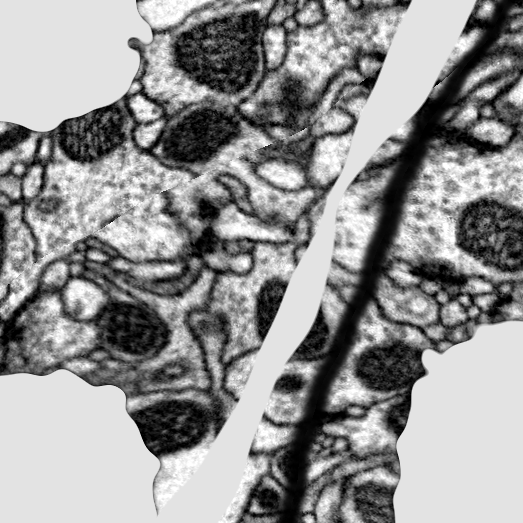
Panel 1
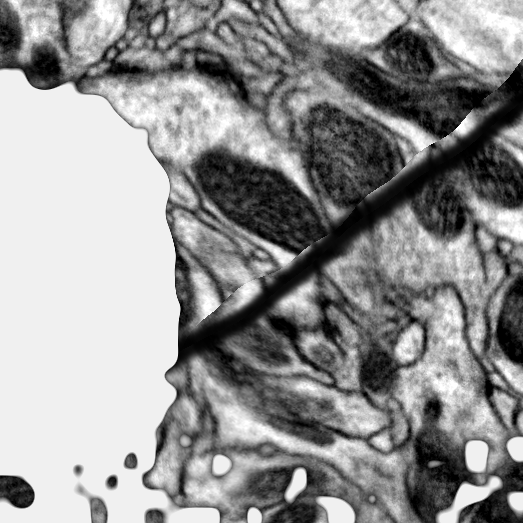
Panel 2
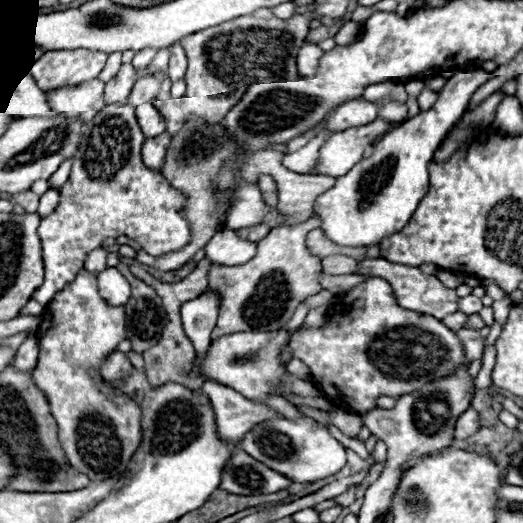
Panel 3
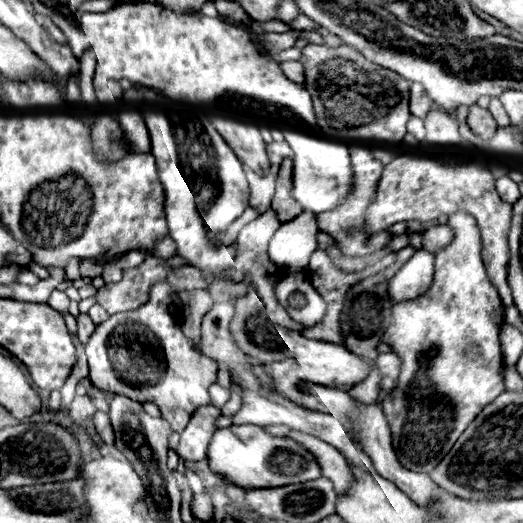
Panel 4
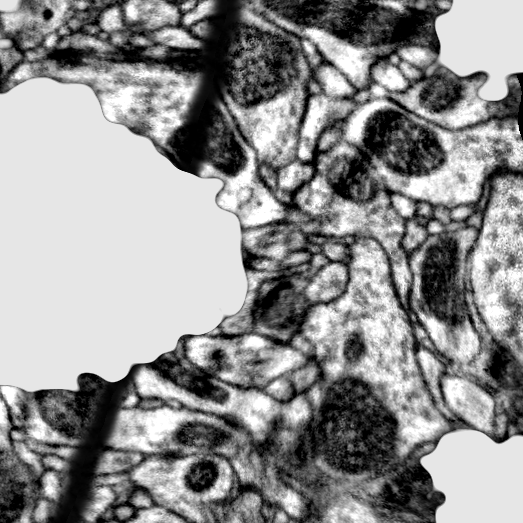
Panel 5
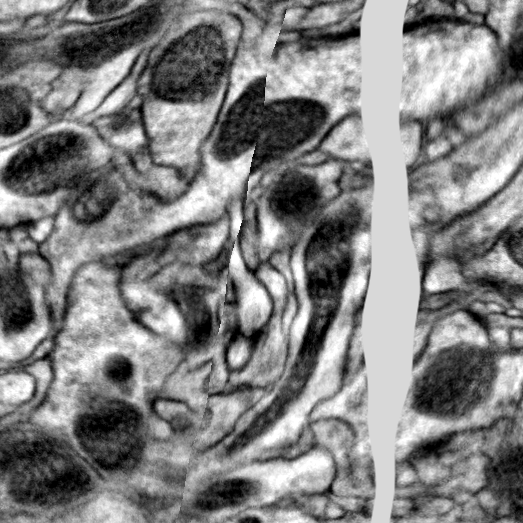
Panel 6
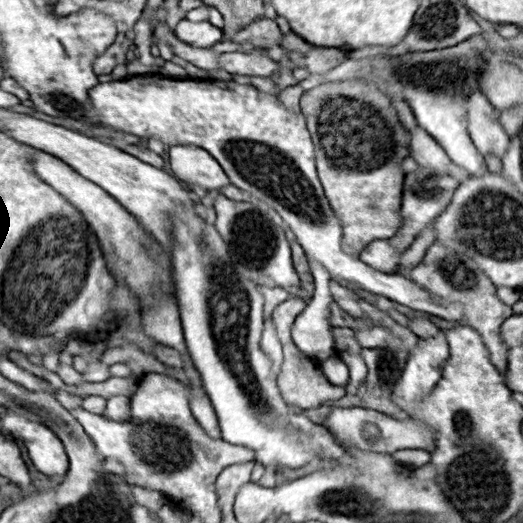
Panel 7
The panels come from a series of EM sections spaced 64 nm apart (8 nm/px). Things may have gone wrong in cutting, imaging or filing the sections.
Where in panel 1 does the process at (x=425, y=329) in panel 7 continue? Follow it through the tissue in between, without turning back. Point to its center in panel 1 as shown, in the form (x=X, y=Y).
(x=56, y=274)

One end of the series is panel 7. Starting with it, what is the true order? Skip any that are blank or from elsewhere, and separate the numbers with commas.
7, 6, 5, 2, 4, 3, 1

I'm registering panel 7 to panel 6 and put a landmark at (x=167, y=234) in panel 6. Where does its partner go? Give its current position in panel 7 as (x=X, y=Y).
(x=396, y=301)

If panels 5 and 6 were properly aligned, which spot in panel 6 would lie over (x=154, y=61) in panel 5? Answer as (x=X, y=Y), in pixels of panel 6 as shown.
(x=336, y=39)

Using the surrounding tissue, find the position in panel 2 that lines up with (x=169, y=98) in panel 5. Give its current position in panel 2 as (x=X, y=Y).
(x=195, y=111)

